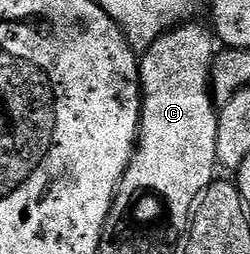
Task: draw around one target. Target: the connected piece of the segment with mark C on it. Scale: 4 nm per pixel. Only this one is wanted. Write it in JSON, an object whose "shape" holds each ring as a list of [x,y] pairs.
{"shape":[[[183,21],[178,25],[166,30],[162,35],[157,37],[157,41],[153,41],[153,45],[149,45],[147,51],[142,52],[139,59],[139,90],[141,92],[141,106],[139,108],[139,138],[135,145],[135,153],[131,156],[131,164],[127,166],[127,171],[123,174],[123,179],[119,182],[119,187],[115,190],[115,199],[111,202],[111,208],[107,214],[107,220],[103,226],[103,235],[105,237],[113,237],[113,221],[121,215],[125,215],[125,211],[129,211],[131,207],[131,197],[135,195],[143,195],[143,193],[155,193],[163,199],[163,211],[167,213],[175,213],[175,217],[186,217],[188,220],[192,218],[193,208],[196,206],[197,200],[208,187],[211,186],[213,180],[216,178],[217,160],[215,154],[217,153],[217,121],[219,116],[217,114],[216,104],[212,100],[212,84],[211,84],[211,64],[215,59],[217,52],[217,39],[210,30],[207,31],[199,23],[191,23],[192,21]]]}

